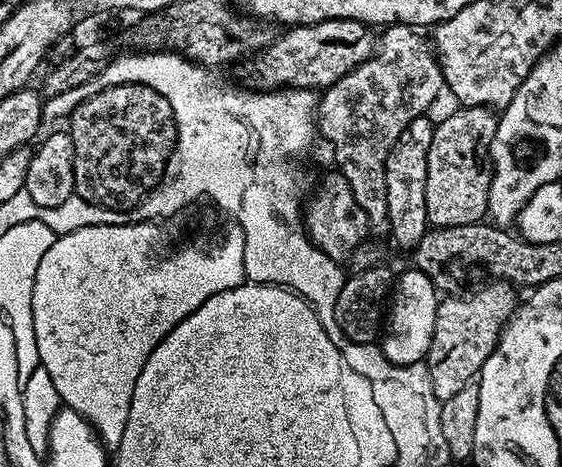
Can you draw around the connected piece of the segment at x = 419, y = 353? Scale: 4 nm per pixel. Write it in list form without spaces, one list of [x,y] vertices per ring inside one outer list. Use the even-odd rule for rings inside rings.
[[[408,266],[404,273],[399,273],[386,308],[386,323],[382,328],[382,347],[385,358],[393,366],[405,366],[423,361],[430,350],[430,342],[434,338],[434,322],[436,321],[436,305],[438,289],[426,274],[422,274],[414,266]]]

